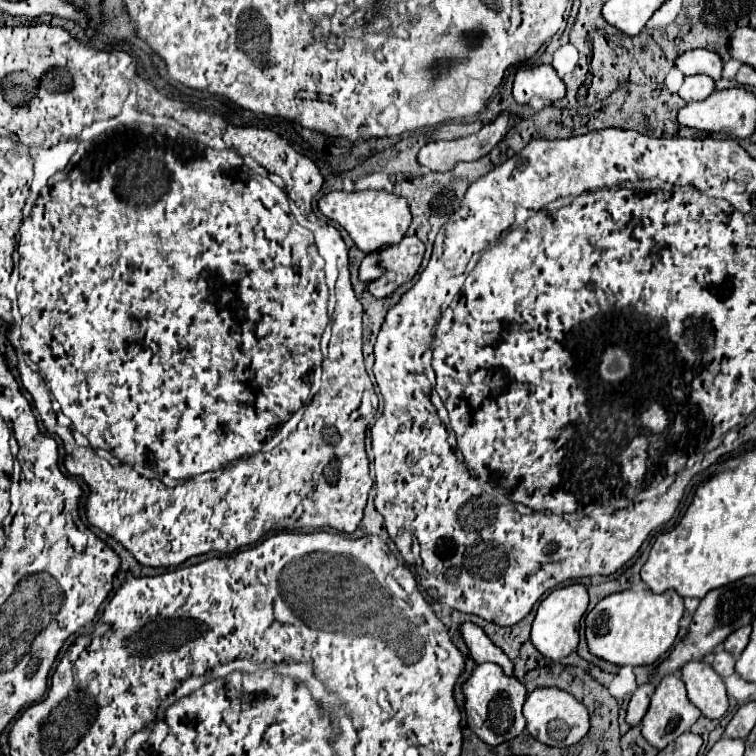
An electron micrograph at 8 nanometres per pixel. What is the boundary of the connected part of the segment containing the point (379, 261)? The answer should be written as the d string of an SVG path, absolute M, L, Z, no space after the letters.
M404 237L398 245L366 255L360 279L368 283L374 297L388 297L418 273L424 251L426 247L418 237Z

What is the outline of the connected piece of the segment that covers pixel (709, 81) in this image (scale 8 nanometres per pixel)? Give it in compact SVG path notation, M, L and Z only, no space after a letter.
M690 75L684 79L678 95L684 101L694 101L694 99L706 99L714 91L714 79L708 75Z

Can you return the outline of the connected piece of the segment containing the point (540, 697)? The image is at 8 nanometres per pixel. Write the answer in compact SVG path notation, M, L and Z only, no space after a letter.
M534 689L534 693L530 693L524 703L524 717L528 733L548 747L566 749L582 741L590 731L590 715L586 705L582 705L562 689Z

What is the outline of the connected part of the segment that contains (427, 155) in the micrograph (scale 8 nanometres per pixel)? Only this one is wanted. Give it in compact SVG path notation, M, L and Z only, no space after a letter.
M502 111L496 121L484 125L476 135L452 139L452 141L432 141L420 149L418 161L430 171L448 171L460 161L476 161L488 155L502 137L512 127L512 113Z

